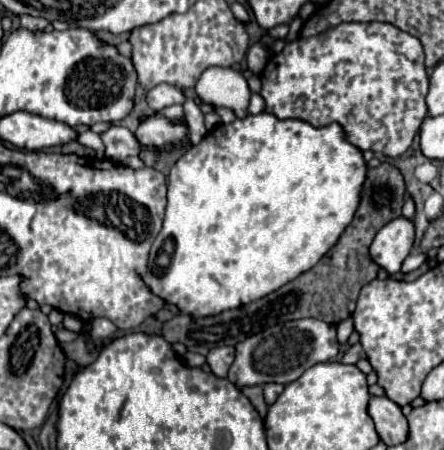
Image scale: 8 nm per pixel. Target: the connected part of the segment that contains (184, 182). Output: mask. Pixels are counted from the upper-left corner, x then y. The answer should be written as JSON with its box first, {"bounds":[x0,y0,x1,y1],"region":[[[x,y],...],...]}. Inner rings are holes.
{"bounds":[142,113,366,317],"region":[[[258,113],[258,115],[248,115],[246,119],[236,119],[236,121],[228,123],[228,125],[220,125],[220,127],[212,129],[212,131],[202,139],[200,145],[190,147],[190,149],[176,161],[176,165],[170,169],[170,177],[168,177],[168,205],[166,205],[166,213],[164,213],[164,225],[162,225],[160,235],[156,237],[154,245],[152,245],[150,259],[148,259],[148,271],[146,271],[146,275],[142,275],[142,281],[148,285],[148,289],[150,289],[156,297],[160,297],[160,299],[162,299],[164,303],[168,303],[168,305],[176,305],[180,313],[188,313],[190,317],[212,317],[212,315],[224,313],[224,311],[228,311],[228,309],[238,309],[240,305],[250,305],[252,301],[258,301],[260,297],[266,297],[268,293],[272,293],[272,291],[280,289],[282,285],[294,281],[294,279],[296,279],[298,275],[302,275],[304,271],[312,269],[312,267],[330,251],[330,247],[338,241],[338,237],[342,235],[342,231],[350,225],[350,221],[352,221],[352,217],[354,217],[354,211],[356,211],[356,207],[358,207],[358,203],[360,203],[360,189],[362,189],[364,177],[366,177],[366,163],[364,163],[364,159],[362,159],[362,151],[356,149],[354,145],[350,145],[350,143],[344,139],[342,127],[340,127],[338,123],[330,123],[330,125],[326,125],[326,127],[312,127],[310,123],[300,121],[300,119],[284,119],[284,121],[280,121],[278,117],[274,117],[274,115],[270,115],[270,113]]]}

